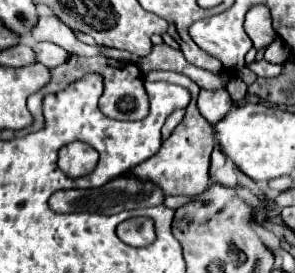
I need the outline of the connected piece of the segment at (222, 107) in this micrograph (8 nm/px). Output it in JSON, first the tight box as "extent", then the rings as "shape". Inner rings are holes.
{"extent":[197,89,233,123],"shape":[[[201,89],[199,99],[197,99],[199,111],[201,115],[209,121],[209,123],[217,123],[219,119],[223,119],[227,115],[227,111],[233,107],[231,97],[227,93],[227,89]]]}

